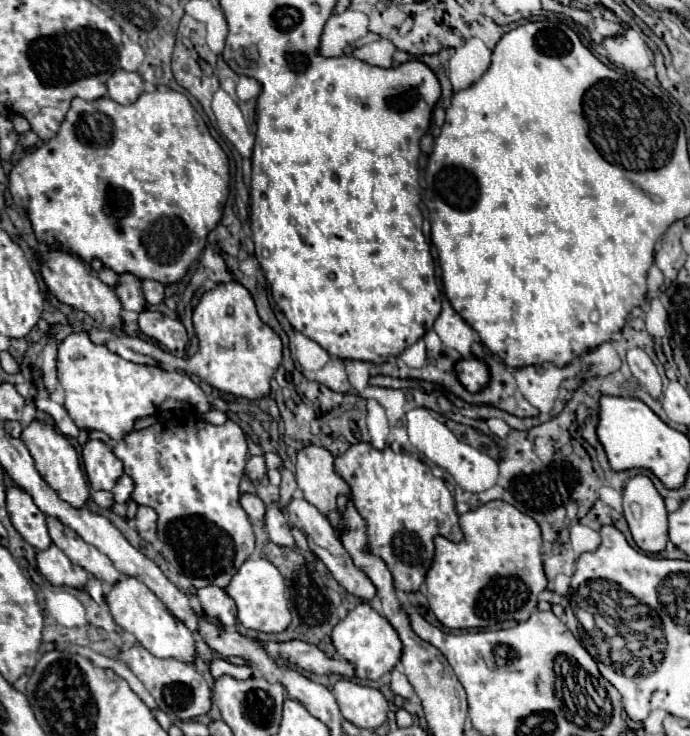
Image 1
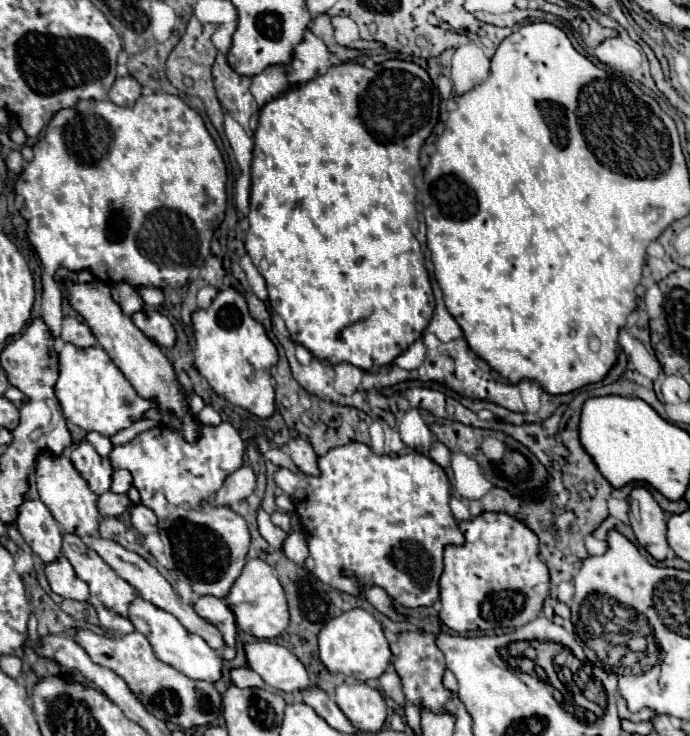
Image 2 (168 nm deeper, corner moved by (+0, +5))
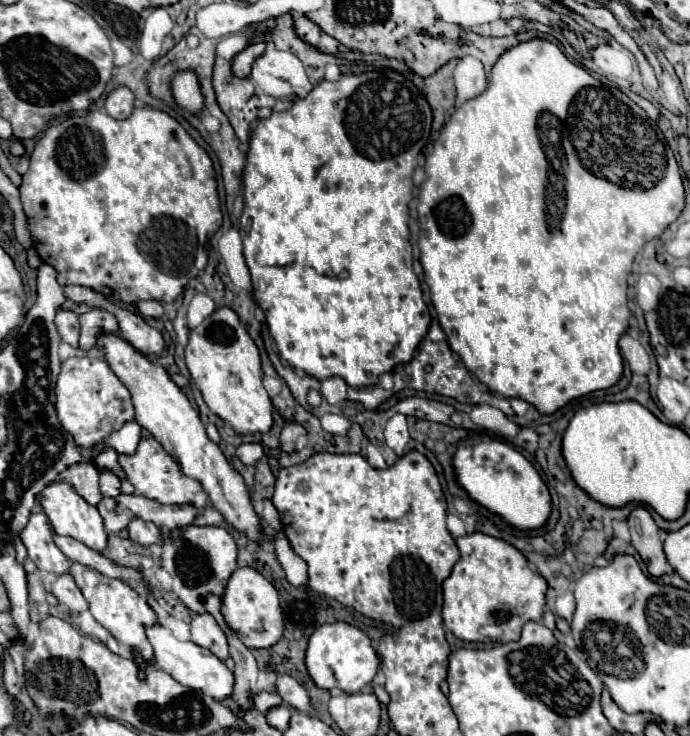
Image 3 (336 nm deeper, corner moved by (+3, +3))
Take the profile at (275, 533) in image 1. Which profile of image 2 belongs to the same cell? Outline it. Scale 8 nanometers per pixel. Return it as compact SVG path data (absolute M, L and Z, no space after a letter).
M304 531L288 533L288 537L282 543L284 555L294 563L304 563L304 559L308 557L308 541L306 539L308 539L308 535Z

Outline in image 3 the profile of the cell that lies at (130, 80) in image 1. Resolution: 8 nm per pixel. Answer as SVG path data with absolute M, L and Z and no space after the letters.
M127 87L113 89L105 99L105 109L113 119L127 119L133 111L135 95Z

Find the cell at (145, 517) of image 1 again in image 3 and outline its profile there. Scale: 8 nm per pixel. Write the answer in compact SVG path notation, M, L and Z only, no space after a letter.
M133 519L127 527L129 531L129 539L143 545L143 547L149 547L149 545L155 545L161 541L161 531L155 523L149 523L149 521L143 521L143 519Z

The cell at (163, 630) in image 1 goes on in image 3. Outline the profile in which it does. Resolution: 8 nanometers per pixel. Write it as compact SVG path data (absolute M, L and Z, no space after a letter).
M163 625L149 627L147 629L147 637L149 637L149 643L153 647L157 667L163 669L165 673L169 673L175 681L179 681L181 685L185 685L189 689L201 691L203 695L209 695L215 701L225 701L227 697L231 697L233 685L235 685L233 671L229 671L227 665L221 659L217 659L211 651L205 651L205 647L197 647L191 641L175 639L173 633L167 627L163 627Z

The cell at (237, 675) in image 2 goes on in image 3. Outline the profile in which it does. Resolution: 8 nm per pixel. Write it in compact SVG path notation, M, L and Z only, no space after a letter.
M259 693L255 699L255 709L261 713L267 713L269 709L277 707L281 703L281 697L277 693Z

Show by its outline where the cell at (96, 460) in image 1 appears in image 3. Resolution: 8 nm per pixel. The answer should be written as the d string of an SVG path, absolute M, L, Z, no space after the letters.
M75 463L67 467L59 479L69 483L89 505L97 505L103 497L99 491L99 471L93 463Z

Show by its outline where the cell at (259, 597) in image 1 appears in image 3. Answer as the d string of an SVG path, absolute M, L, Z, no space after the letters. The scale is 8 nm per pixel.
M239 567L233 571L233 575L227 581L221 613L227 625L235 631L235 635L241 639L241 643L249 649L269 649L273 647L281 635L283 635L283 617L281 617L281 605L279 595L275 587L255 569L251 567Z

